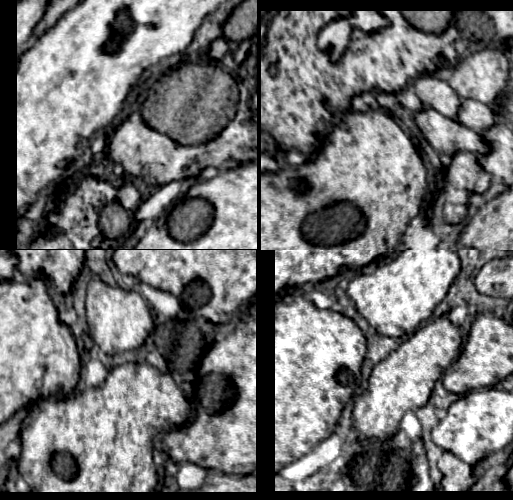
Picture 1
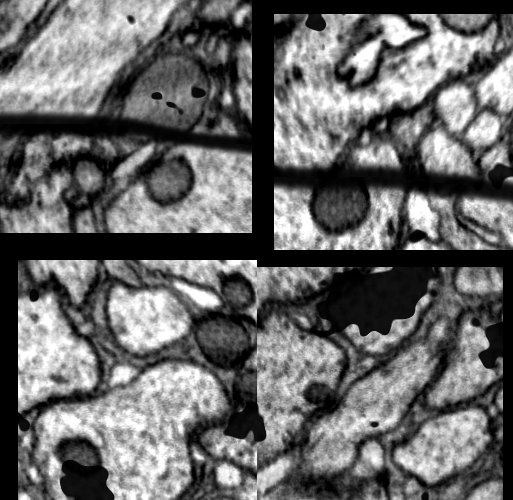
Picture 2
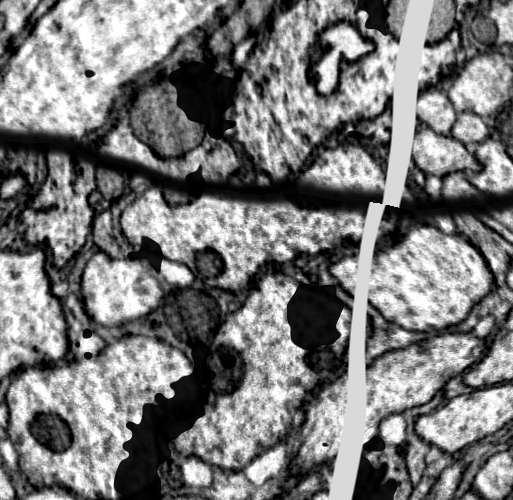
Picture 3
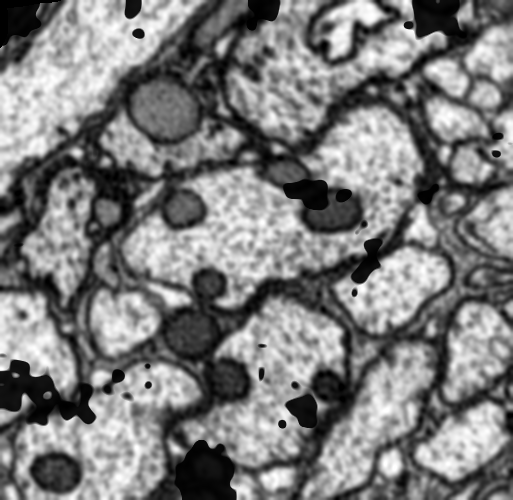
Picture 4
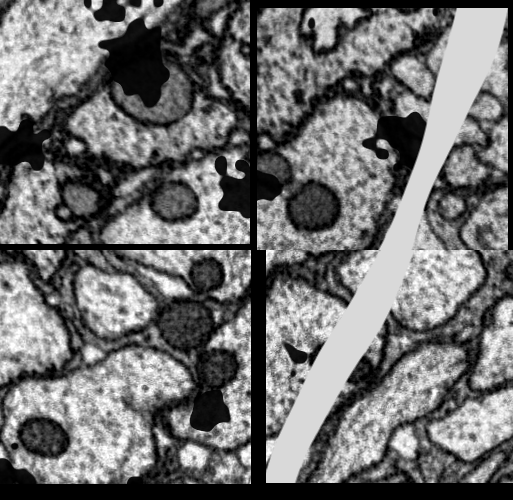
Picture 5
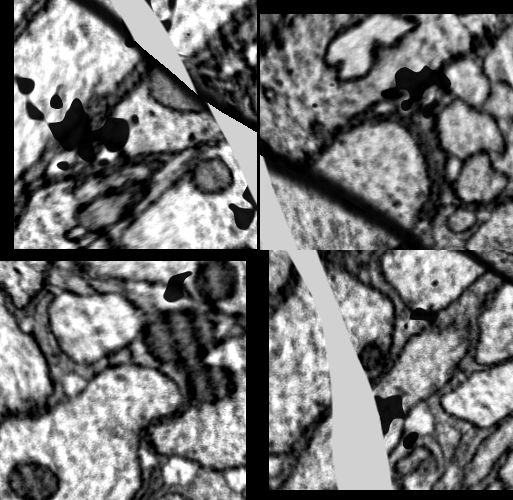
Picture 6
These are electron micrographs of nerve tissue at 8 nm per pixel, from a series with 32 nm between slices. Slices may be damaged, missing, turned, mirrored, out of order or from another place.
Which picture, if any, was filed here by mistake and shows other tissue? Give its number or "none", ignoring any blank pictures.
none

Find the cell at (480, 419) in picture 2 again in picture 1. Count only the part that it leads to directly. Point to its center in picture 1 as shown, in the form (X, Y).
(481, 423)

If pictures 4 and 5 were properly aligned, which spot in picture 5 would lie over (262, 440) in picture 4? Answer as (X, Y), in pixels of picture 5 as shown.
(243, 418)

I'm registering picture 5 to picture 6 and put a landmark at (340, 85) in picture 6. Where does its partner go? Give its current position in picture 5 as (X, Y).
(314, 54)

